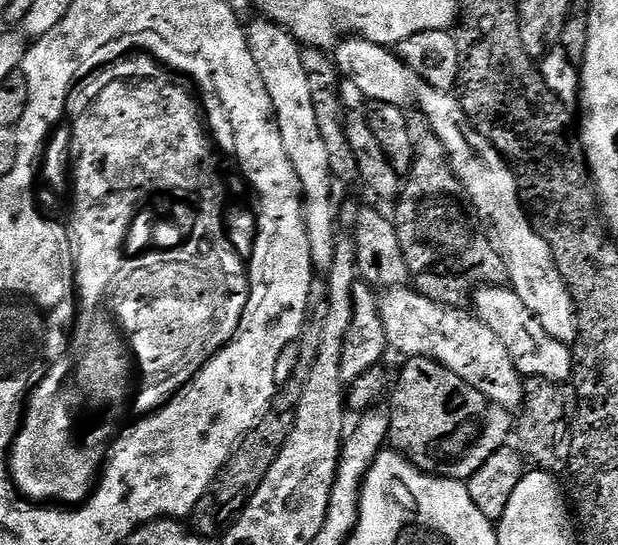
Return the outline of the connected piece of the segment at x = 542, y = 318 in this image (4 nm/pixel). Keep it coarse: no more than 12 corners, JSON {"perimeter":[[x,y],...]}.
{"perimeter":[[340,39],[333,59],[371,102],[425,114],[511,291],[574,345],[575,303],[531,228],[514,171],[460,97],[390,47]]}

